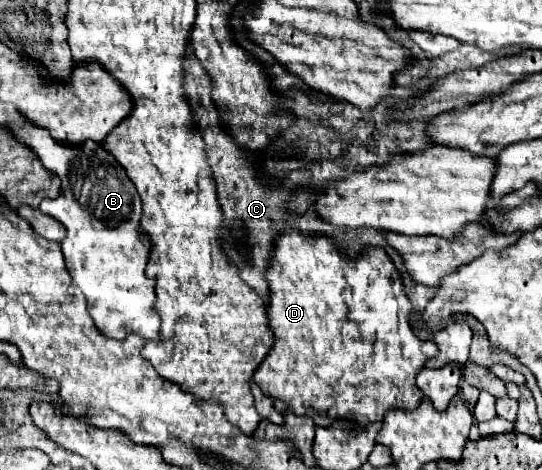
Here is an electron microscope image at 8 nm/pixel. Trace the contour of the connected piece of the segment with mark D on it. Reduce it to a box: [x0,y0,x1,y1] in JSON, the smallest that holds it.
[253,229,437,427]

